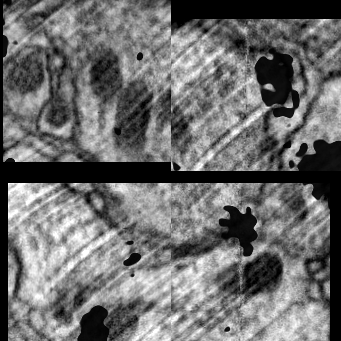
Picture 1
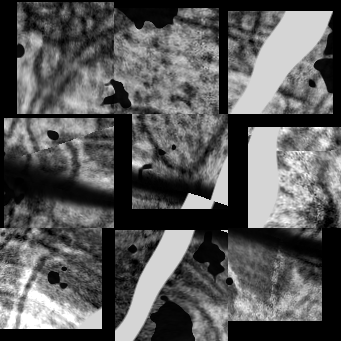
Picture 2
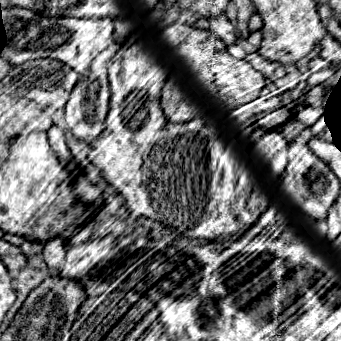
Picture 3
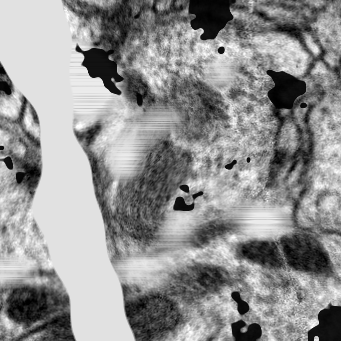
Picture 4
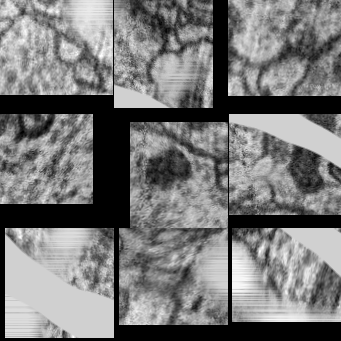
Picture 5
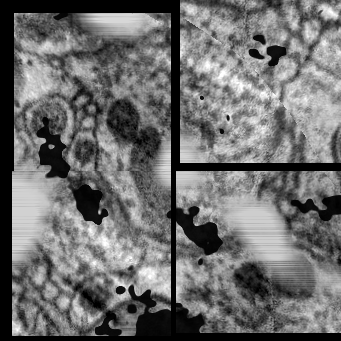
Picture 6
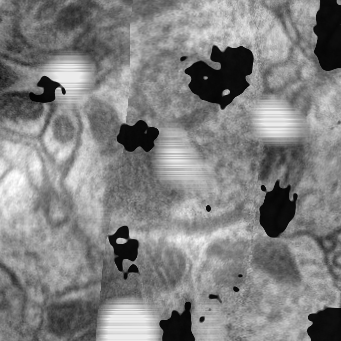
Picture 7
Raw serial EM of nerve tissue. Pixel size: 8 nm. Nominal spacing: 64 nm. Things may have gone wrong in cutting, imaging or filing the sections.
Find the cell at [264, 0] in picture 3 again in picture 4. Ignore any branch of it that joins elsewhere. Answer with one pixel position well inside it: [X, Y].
[329, 29]

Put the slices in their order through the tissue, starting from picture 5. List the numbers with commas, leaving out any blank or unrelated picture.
5, 1, 6, 4, 7, 2, 3

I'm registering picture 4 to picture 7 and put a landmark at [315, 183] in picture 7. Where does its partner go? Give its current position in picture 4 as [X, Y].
[330, 185]

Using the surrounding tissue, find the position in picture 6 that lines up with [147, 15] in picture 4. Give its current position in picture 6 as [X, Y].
[156, 50]

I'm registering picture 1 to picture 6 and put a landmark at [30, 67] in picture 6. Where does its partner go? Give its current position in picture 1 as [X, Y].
[17, 24]

